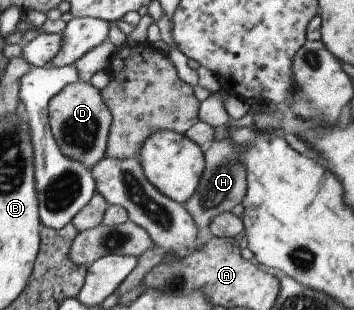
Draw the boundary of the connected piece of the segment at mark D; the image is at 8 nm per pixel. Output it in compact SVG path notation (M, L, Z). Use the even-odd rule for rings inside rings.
M76 80L62 87L46 107L48 112L48 125L52 139L58 147L58 151L76 163L90 169L105 155L105 145L109 132L111 115L108 108L102 103L99 91L89 82Z

